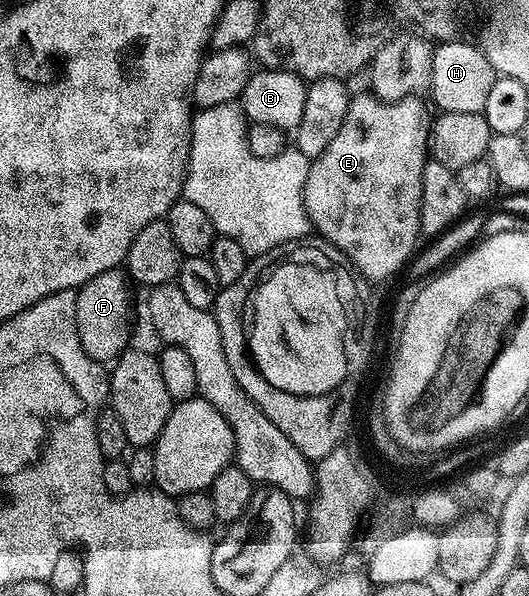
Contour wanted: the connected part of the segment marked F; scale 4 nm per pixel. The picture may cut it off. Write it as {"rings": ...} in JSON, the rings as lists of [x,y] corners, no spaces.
{"rings":[[[119,270],[105,271],[80,287],[76,299],[77,336],[88,357],[100,364],[117,359],[127,348],[130,325],[130,295],[127,280]]]}

